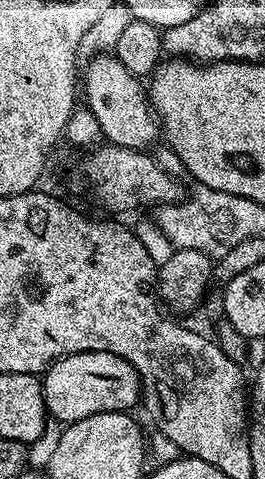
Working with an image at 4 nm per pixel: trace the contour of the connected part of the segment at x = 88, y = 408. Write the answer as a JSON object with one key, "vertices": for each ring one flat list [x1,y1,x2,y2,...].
{"vertices":[[89,351,61,357,48,365,41,377,47,412,62,423,80,421,98,413,125,413,141,401,139,373,115,353]]}

